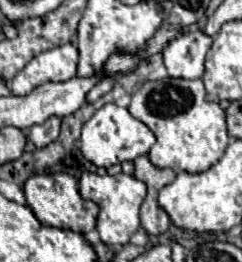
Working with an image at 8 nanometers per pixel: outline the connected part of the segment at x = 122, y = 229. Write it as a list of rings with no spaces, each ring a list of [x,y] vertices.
[[[84,172],[80,176],[80,196],[84,200],[92,200],[98,204],[100,212],[96,218],[96,230],[100,234],[100,240],[104,244],[112,244],[112,246],[124,246],[128,244],[128,238],[140,228],[140,218],[138,218],[138,210],[142,200],[146,198],[146,184],[142,184],[140,180],[134,180],[134,176],[126,176],[126,174],[116,174],[116,176],[100,176],[94,172]]]

